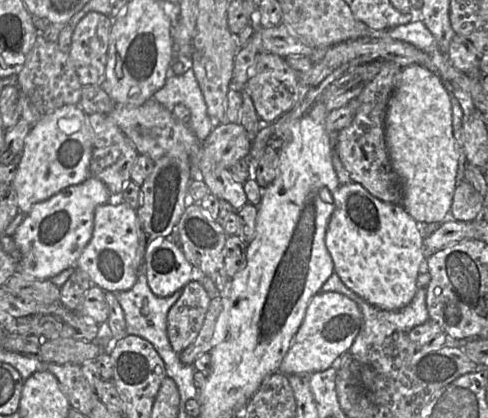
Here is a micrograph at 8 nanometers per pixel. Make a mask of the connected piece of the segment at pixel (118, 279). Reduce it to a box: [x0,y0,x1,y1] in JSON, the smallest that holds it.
[76,201,138,291]

